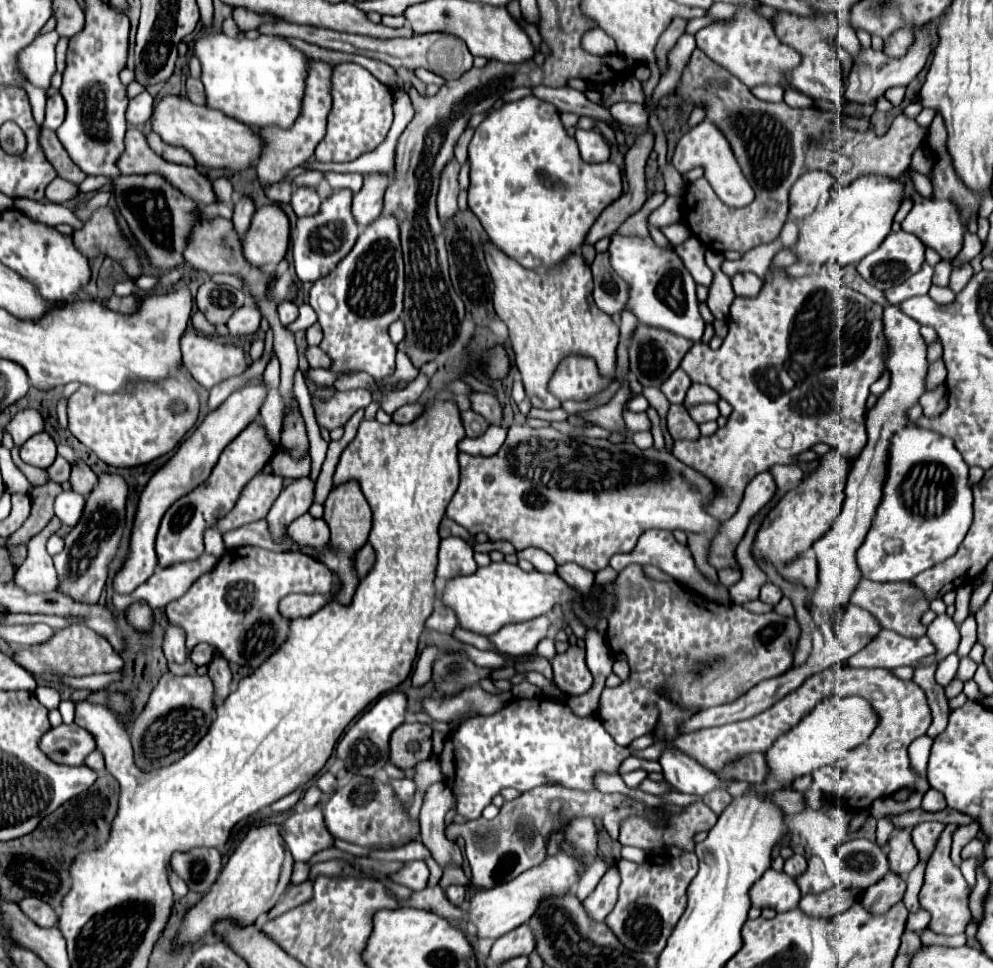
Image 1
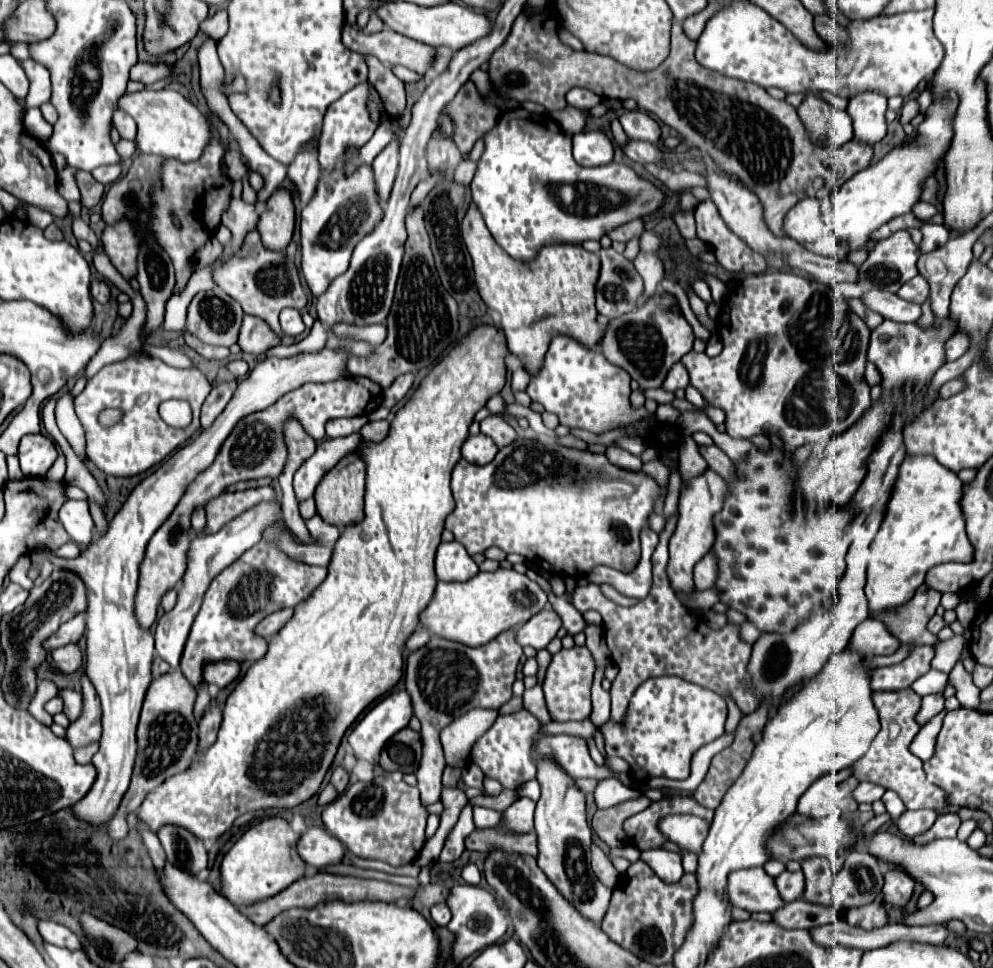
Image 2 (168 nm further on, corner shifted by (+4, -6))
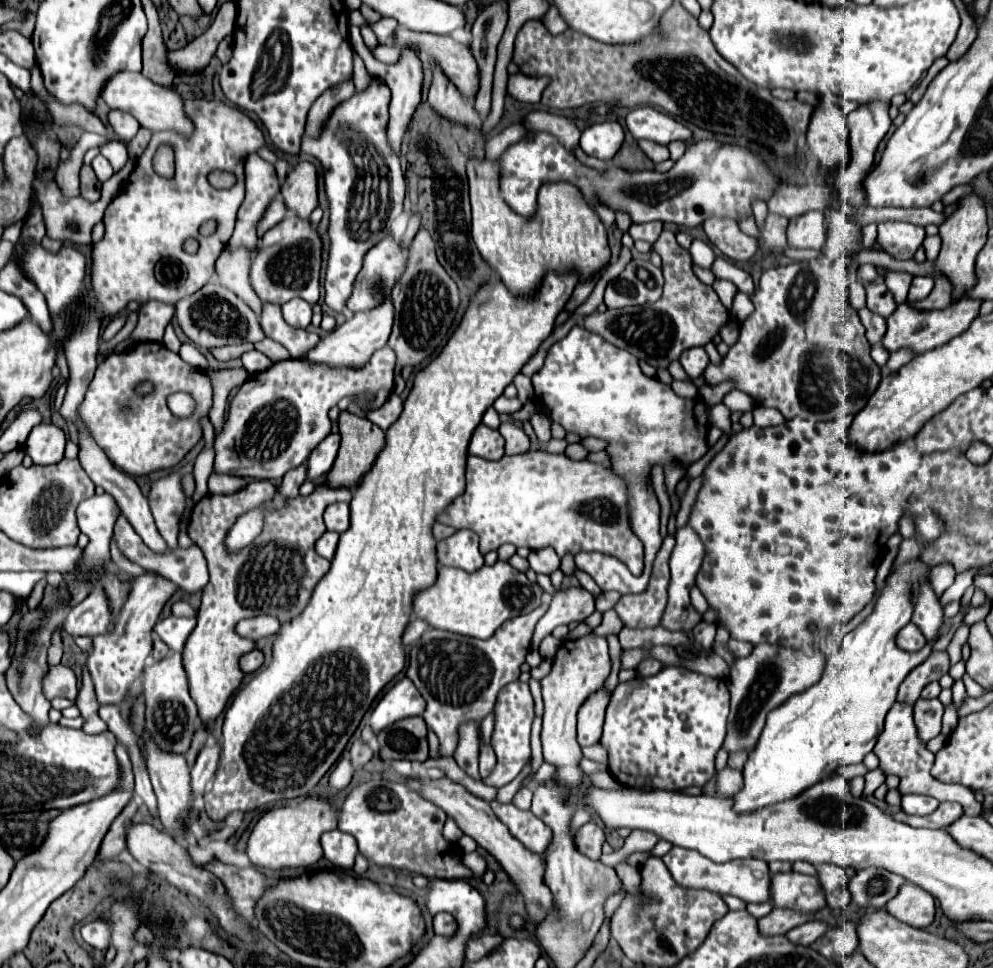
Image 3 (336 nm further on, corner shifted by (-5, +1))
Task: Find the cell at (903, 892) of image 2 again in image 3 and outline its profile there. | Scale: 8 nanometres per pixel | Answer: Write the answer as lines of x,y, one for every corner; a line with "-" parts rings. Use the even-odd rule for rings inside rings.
904,884
898,896
886,904
886,910
900,922
918,930
934,922
934,898
914,884

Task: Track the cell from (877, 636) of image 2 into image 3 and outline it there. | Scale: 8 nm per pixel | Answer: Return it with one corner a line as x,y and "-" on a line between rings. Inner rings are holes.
910,622
908,626
904,626
904,628
900,630
900,634
898,634
898,638
896,638
896,644
898,644
902,650
912,652
912,650
922,650
924,644
926,644
926,640
924,640
924,634
920,632
920,628

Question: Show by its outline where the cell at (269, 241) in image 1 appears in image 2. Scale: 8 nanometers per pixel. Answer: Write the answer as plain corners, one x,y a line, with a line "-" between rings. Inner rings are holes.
279,189
269,197
265,211
259,215
257,231
261,235
261,243
269,251
285,251
285,247
293,237
293,227
295,227
295,207
291,195
289,191

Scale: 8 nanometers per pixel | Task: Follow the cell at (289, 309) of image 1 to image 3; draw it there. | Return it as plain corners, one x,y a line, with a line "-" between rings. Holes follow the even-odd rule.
294,298
282,304
282,316
292,328
308,328
312,320
312,306
302,298

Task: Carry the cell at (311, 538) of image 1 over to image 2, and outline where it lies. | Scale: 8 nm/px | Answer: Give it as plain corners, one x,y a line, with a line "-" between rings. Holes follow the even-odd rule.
315,515
315,517
311,517
311,519
307,519
307,521
305,521
305,525
307,525
309,533
311,533
319,543
323,543
323,545
325,545
325,543
327,543
327,545
329,545
329,543
333,545
333,543
339,539
339,535
341,535
337,527
323,523
317,515

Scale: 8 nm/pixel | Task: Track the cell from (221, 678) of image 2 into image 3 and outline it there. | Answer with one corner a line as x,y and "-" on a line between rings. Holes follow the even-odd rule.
252,650
246,656
242,656
242,672
256,672
264,664
264,654
260,650

